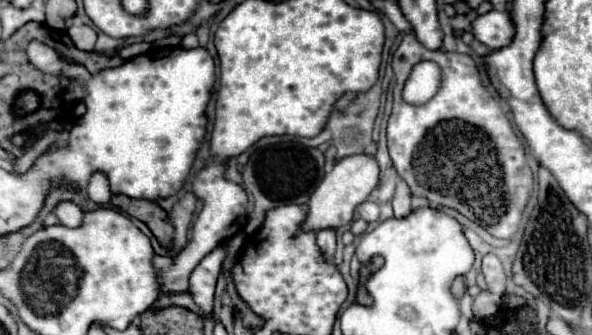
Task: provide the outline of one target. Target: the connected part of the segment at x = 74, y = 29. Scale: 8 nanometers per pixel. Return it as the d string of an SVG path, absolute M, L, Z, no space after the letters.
M77 22L73 24L69 30L67 30L69 38L73 40L73 44L79 48L79 50L85 50L85 52L93 52L95 48L95 42L97 42L97 34L93 28Z

